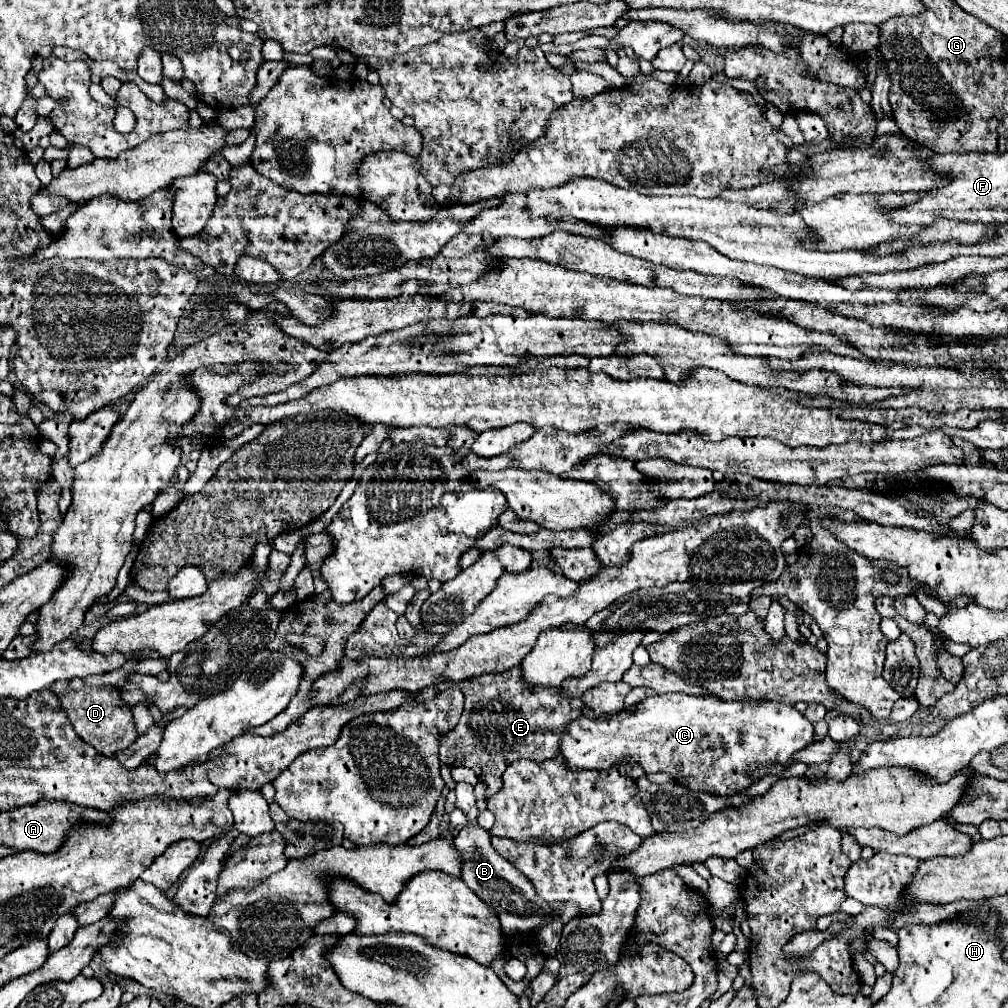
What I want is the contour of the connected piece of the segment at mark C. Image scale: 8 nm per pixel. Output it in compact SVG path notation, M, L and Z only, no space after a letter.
M670 693L644 699L632 711L598 719L580 715L564 731L560 755L574 769L608 769L632 759L646 773L670 773L674 781L682 781L692 791L732 797L754 783L754 771L774 763L786 765L812 739L812 723L796 707L782 701L724 701L714 695Z

